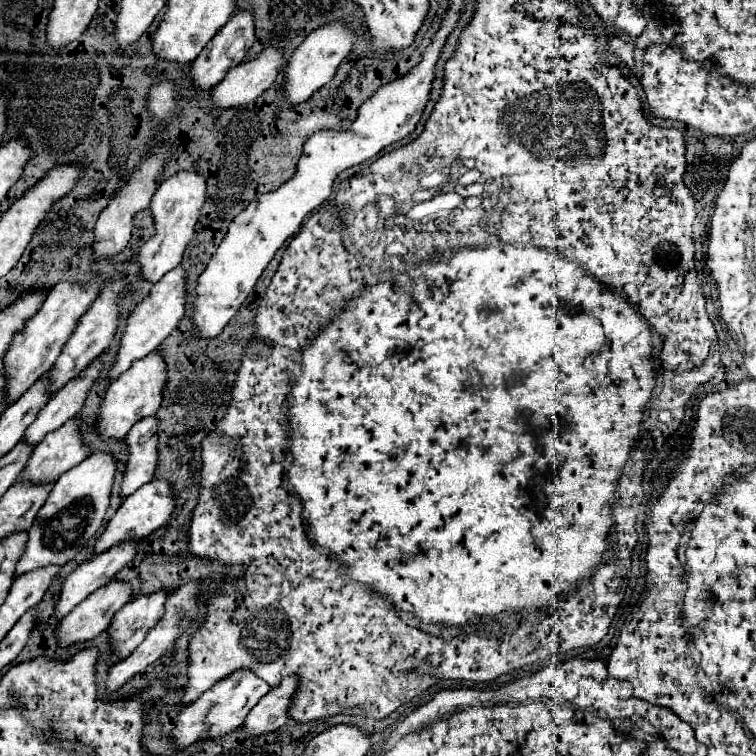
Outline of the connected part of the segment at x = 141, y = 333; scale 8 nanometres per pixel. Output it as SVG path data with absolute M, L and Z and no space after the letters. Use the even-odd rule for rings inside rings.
M183 266L173 268L171 272L167 272L153 288L149 298L145 298L143 302L139 302L139 306L131 312L127 326L123 330L121 336L121 350L119 350L119 358L113 364L109 376L111 380L115 380L119 374L123 374L125 370L129 370L129 366L135 360L145 358L149 352L157 350L159 344L177 328L179 320L185 316L185 304L187 304L187 280L185 280L187 270Z

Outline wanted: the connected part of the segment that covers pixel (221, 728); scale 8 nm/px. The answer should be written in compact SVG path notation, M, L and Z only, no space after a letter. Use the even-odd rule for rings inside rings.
M235 670L233 674L229 674L227 678L223 678L221 682L217 682L215 686L211 686L209 690L205 690L195 702L191 702L177 718L177 726L171 732L175 746L177 748L185 748L197 740L203 738L215 738L215 736L223 736L231 730L235 730L237 726L241 726L249 714L249 710L253 710L253 706L269 692L269 684L265 680L261 680L253 670Z

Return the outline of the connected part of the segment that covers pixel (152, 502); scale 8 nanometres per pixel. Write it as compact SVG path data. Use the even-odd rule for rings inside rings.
M157 478L157 480L143 484L139 490L135 490L133 494L129 494L125 498L125 502L117 510L117 514L109 520L105 532L99 536L99 540L95 544L95 552L105 552L111 546L115 546L123 540L129 540L129 538L149 536L153 530L157 530L169 522L173 510L175 510L175 496L173 496L171 482L167 482L165 478Z

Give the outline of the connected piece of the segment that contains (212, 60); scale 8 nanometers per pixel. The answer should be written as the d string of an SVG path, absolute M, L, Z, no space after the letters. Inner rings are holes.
M237 10L227 22L225 26L207 42L207 46L203 48L203 52L195 58L191 74L195 80L197 88L211 88L215 84L219 84L225 74L229 72L229 68L235 68L237 64L243 62L245 54L249 52L249 48L255 42L255 22L253 22L253 14L249 10Z

